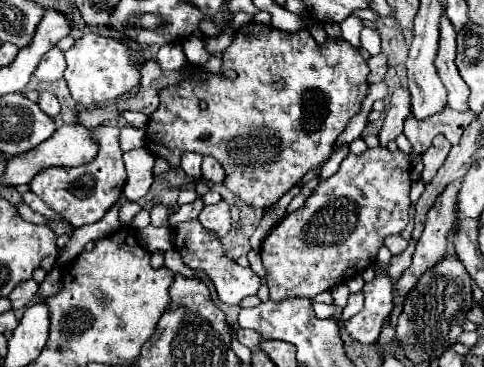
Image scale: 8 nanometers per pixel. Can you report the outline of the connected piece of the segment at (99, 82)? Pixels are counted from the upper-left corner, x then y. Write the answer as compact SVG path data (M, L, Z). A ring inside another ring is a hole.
M87 32L83 38L75 40L75 44L65 52L65 60L65 80L69 84L71 96L83 106L117 100L119 96L127 94L133 86L139 86L139 72L131 64L129 50L121 40Z

